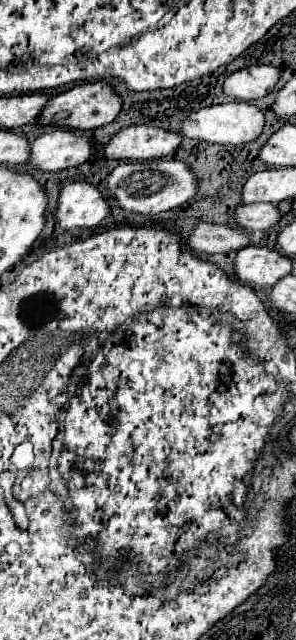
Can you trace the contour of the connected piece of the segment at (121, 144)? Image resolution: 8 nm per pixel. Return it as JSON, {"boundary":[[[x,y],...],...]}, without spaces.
{"boundary":[[[132,125],[116,133],[104,147],[108,159],[156,159],[166,157],[182,143],[182,133],[152,125]]]}

